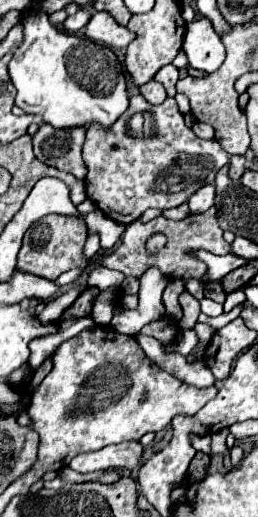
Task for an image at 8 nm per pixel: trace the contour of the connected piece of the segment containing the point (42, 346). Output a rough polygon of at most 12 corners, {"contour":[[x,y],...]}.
{"contour":[[82,318],[66,331],[40,337],[30,343],[30,371],[42,367],[46,359],[83,330],[94,327],[92,319]]}

